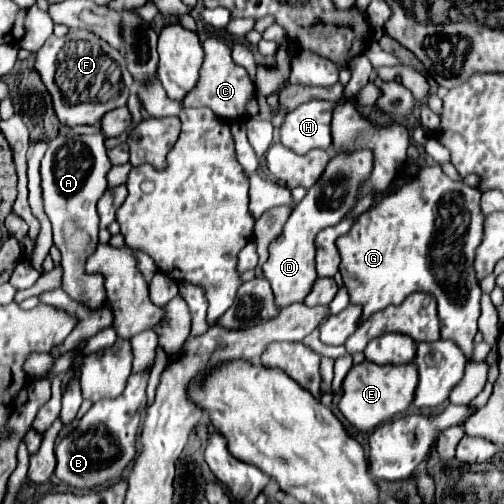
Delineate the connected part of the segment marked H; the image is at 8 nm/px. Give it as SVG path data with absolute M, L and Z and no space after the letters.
M309 100L289 114L281 124L281 142L295 150L297 154L305 154L313 148L331 148L331 118L333 110L343 100Z

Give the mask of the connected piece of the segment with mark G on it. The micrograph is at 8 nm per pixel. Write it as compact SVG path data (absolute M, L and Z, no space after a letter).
M433 164L433 166L425 166L417 178L413 182L407 182L405 186L401 186L395 194L383 198L379 202L379 206L375 206L373 210L367 210L365 214L359 216L359 220L355 222L355 228L351 228L345 236L339 236L337 238L337 248L341 252L341 274L343 274L343 282L347 286L347 292L349 292L349 304L355 304L355 306L361 306L363 314L359 318L359 324L363 324L371 314L387 308L389 304L399 304L403 302L409 294L413 292L429 292L437 298L437 306L439 306L439 320L441 320L441 338L451 338L453 342L457 342L457 346L465 352L465 356L469 358L469 354L473 352L475 344L473 344L473 336L477 334L477 318L479 318L479 302L481 302L481 288L479 288L479 282L475 278L475 268L473 268L473 260L475 260L475 250L479 248L481 240L483 240L483 222L485 222L485 216L481 212L481 192L477 188L471 188L463 182L455 182L451 180L439 164Z

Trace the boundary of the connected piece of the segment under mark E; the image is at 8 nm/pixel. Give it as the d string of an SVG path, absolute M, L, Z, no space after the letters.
M369 360L353 366L343 380L343 396L339 400L339 410L347 418L351 426L361 432L375 430L375 426L395 418L405 412L415 396L417 388L417 366L415 364L399 364L399 366L377 366Z

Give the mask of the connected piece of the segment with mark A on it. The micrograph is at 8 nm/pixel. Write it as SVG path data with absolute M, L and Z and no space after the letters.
M59 134L49 142L49 148L41 160L41 188L43 188L43 204L45 214L53 224L53 242L61 250L61 266L63 266L63 290L87 304L89 308L99 308L105 304L103 276L91 276L83 270L83 262L87 254L97 246L99 232L99 214L97 202L107 190L107 172L111 162L107 158L107 150L101 134L83 136L83 134Z

